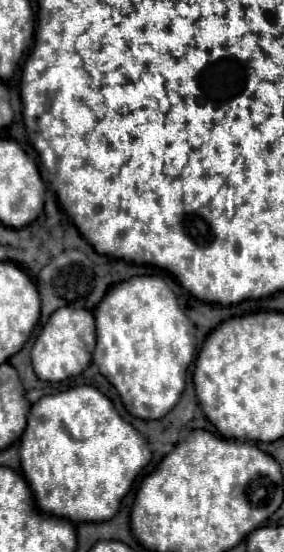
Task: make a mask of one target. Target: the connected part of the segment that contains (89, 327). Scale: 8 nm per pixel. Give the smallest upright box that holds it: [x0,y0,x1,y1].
[30,307,94,381]

